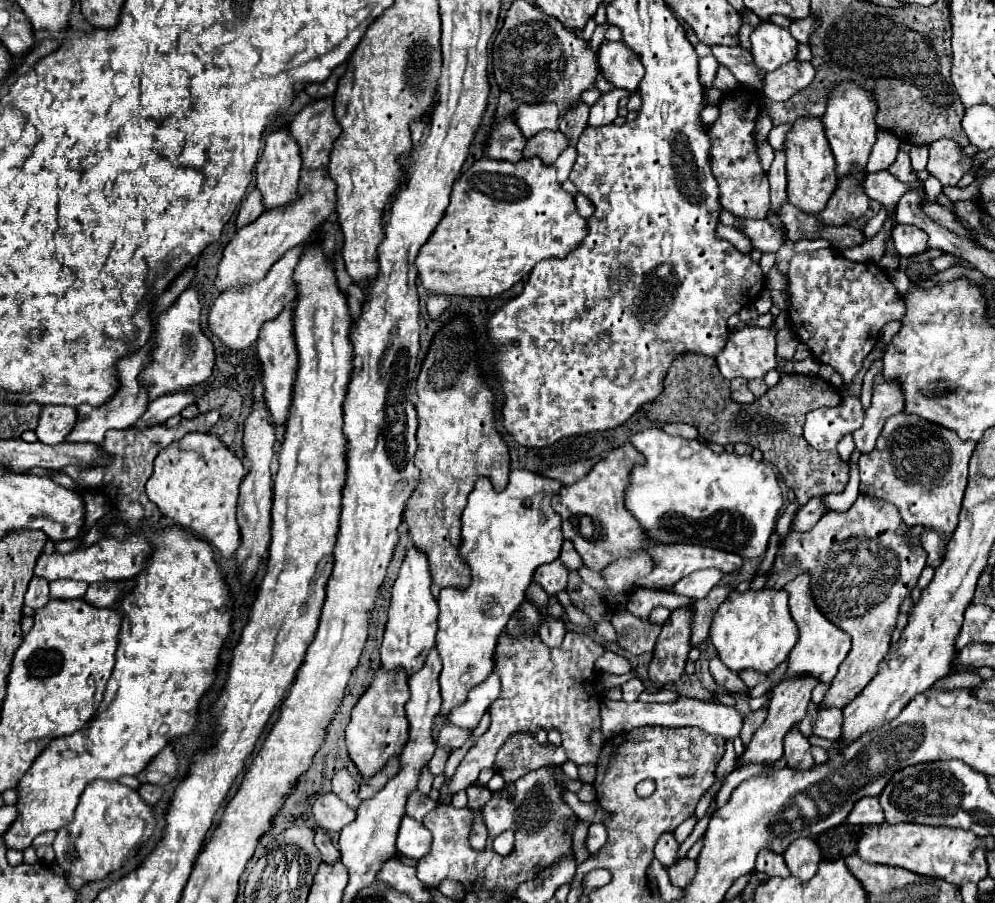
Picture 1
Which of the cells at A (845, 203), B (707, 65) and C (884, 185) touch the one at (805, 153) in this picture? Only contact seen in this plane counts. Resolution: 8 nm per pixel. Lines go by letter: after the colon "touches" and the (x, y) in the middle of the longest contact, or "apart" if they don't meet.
A: touches (830, 197)
B: apart
C: apart

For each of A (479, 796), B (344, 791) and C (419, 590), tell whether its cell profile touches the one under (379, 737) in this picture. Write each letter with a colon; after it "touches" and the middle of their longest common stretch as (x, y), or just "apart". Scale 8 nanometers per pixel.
A: apart
B: touches (356, 775)
C: touches (395, 668)

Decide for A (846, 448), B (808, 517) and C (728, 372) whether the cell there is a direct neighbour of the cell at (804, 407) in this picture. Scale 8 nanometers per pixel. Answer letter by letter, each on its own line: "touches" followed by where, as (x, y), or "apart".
A: touches (840, 457)
B: touches (810, 499)
C: touches (719, 370)

